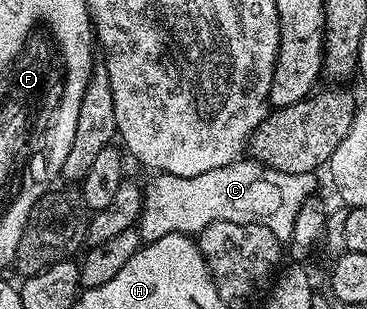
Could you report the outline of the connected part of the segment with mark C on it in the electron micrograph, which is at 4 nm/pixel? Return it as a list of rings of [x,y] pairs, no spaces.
[[[240,158],[229,166],[221,166],[213,170],[205,170],[205,174],[193,174],[193,178],[181,178],[180,176],[154,177],[155,181],[145,188],[145,207],[143,215],[137,225],[139,239],[150,242],[157,238],[165,238],[165,234],[181,232],[184,234],[198,234],[205,226],[209,226],[214,220],[225,222],[237,222],[238,224],[263,224],[280,242],[290,241],[293,234],[293,226],[297,214],[304,204],[312,199],[315,192],[315,179],[312,173],[285,174],[281,170],[273,170],[267,165],[250,158]]]

